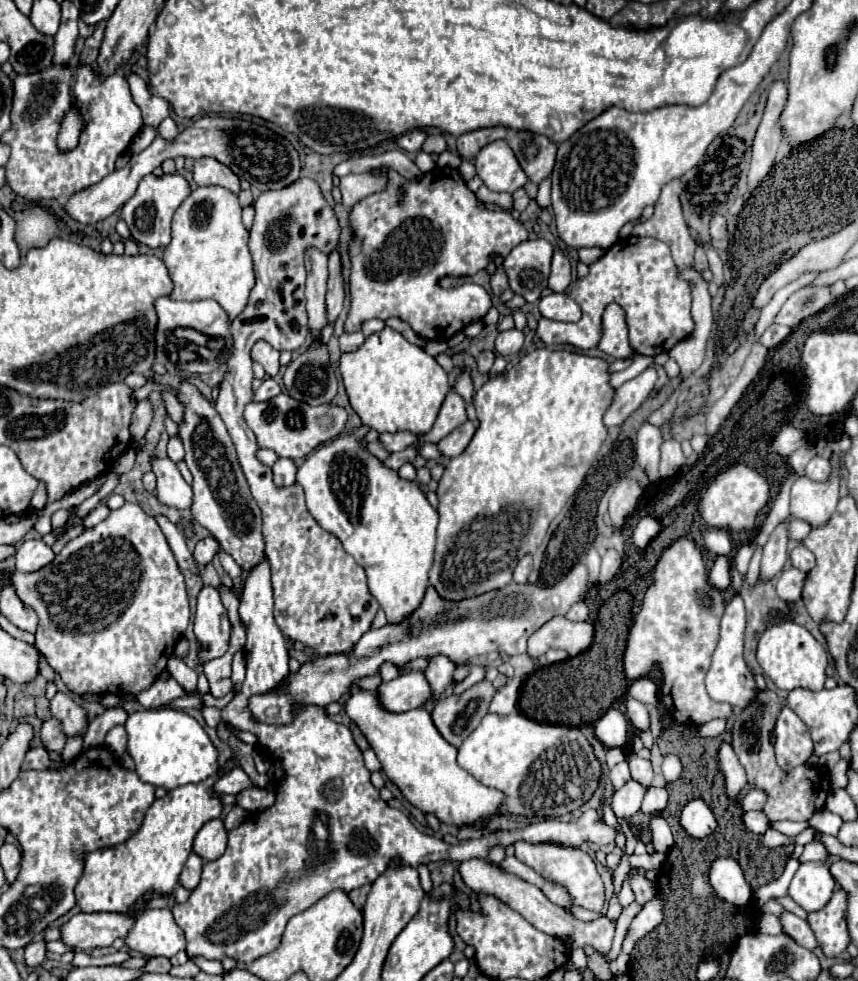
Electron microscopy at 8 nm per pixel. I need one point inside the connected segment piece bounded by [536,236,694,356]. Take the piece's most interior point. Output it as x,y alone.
639,273

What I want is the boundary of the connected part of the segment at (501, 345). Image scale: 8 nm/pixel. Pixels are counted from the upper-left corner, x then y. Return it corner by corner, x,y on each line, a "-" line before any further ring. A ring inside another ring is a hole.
512,328
512,330
506,330
506,332
498,334
498,338
496,338
496,352
502,354
502,356
518,354
522,344
524,344
524,334
518,328

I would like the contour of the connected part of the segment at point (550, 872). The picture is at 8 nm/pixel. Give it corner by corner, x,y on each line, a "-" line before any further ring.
516,842
516,858
528,866
532,866
536,872
540,872
544,878
552,882
560,882
568,888
568,892
574,898
574,904
584,906
588,910
600,910
604,904
604,886
598,876
596,864
590,854
586,854
582,848
566,848
558,844
530,844
530,842

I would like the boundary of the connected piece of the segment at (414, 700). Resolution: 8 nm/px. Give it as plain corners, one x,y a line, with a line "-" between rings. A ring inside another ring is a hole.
402,672
396,680
380,684
376,688
378,702
388,712
408,712
412,708
418,708
424,704
424,700
430,696
430,686
422,672

